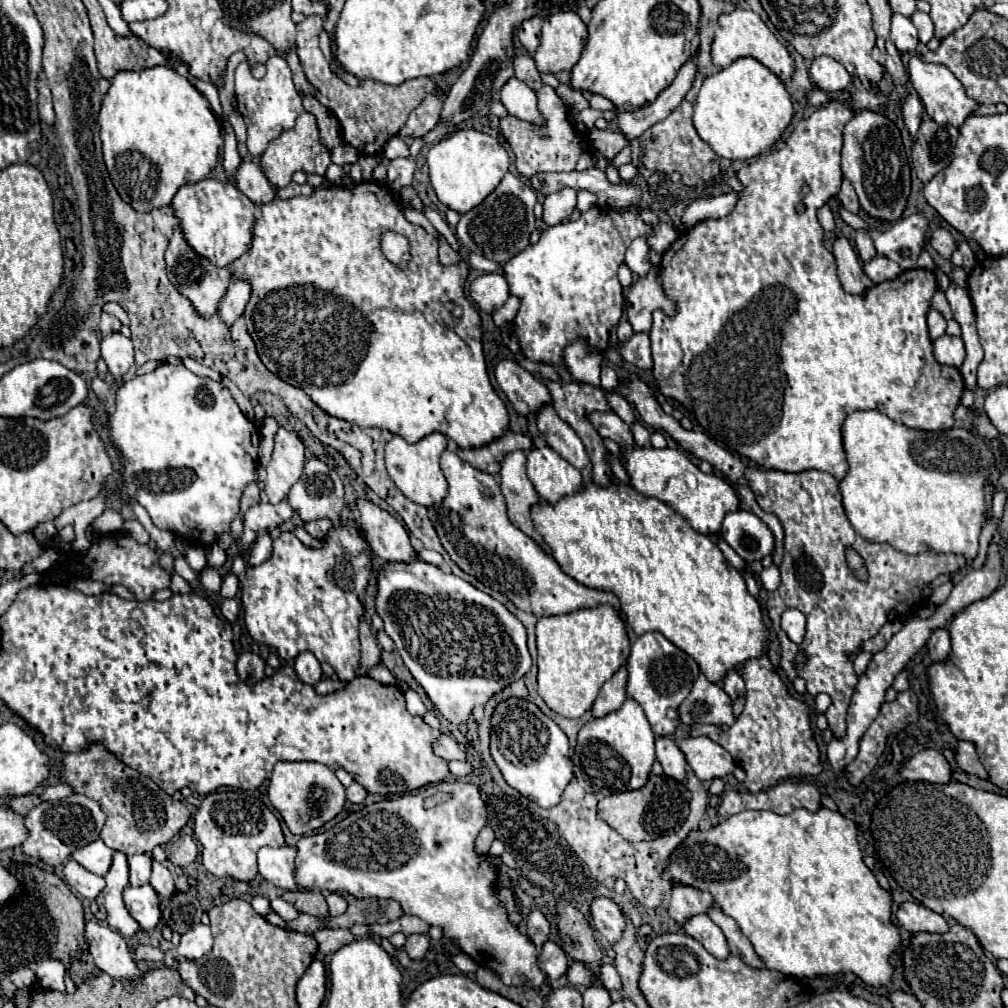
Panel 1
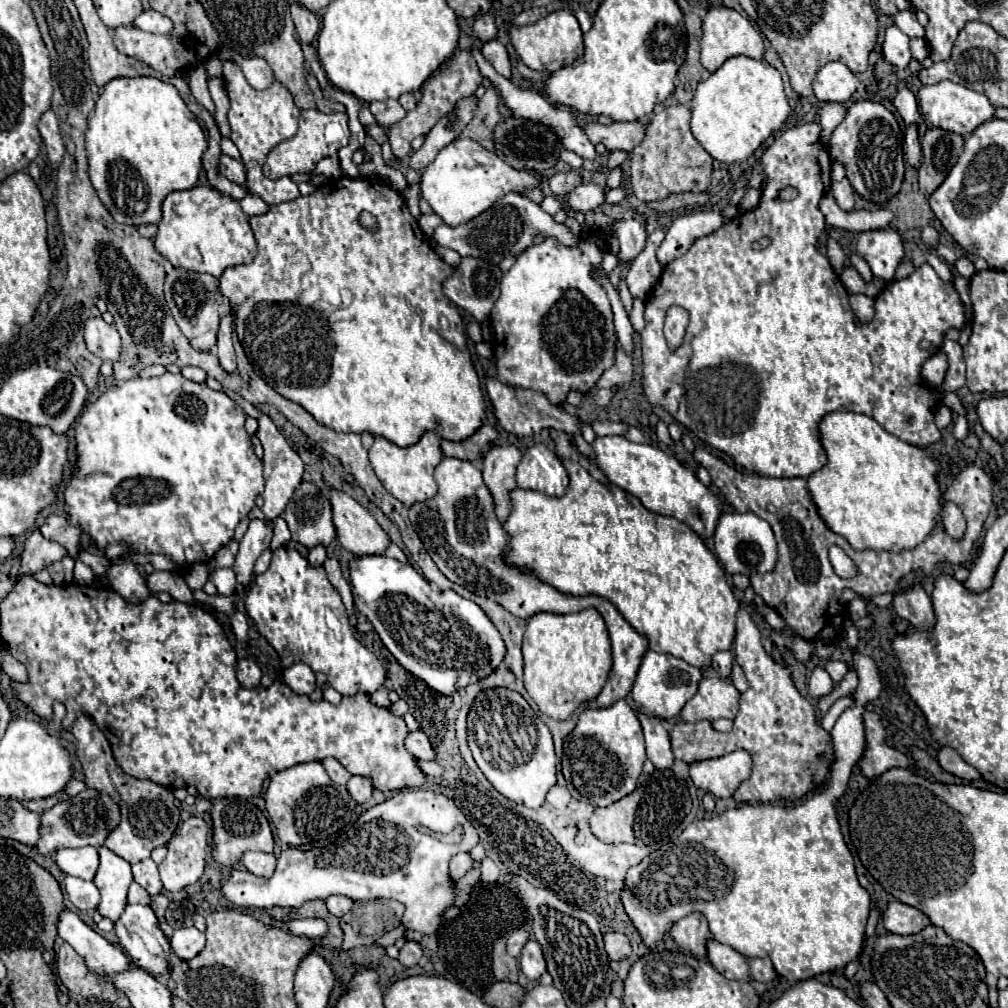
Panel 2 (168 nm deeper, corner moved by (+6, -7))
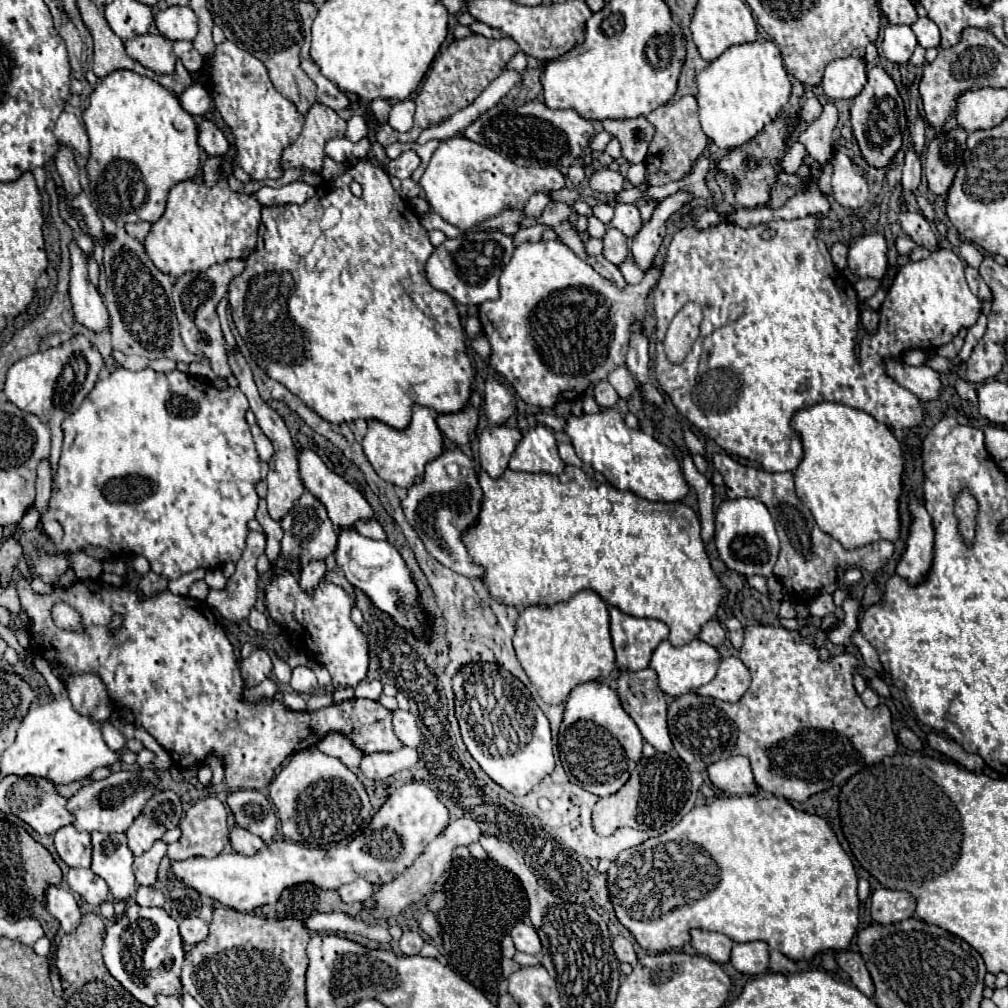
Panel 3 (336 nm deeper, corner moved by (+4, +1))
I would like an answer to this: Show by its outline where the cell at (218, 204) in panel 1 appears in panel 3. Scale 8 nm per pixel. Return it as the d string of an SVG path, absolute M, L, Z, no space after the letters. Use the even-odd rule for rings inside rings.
M226 178L208 188L192 180L178 182L170 194L166 212L152 224L144 248L158 270L172 278L186 272L202 272L212 264L222 264L230 258L246 260L256 248L262 206L254 196L240 194L228 188Z

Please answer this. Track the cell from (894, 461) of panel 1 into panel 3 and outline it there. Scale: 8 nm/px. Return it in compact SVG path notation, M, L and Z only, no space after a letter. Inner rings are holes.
M820 402L792 416L804 456L794 474L800 502L814 514L818 528L854 550L878 540L894 542L900 532L898 498L902 492L904 452L894 434L870 414L836 402Z

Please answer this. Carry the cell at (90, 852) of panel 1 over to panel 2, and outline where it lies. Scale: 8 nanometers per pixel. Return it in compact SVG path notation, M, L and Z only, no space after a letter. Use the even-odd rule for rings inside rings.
M94 846L74 848L74 850L58 850L56 864L64 874L78 876L82 880L92 880L98 870L98 850Z

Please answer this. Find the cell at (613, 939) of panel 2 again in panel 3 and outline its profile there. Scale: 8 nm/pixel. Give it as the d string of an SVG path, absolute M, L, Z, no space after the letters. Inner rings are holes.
M616 936L616 938L614 938L614 942L612 942L612 946L614 946L616 958L618 958L620 962L628 962L628 964L632 964L632 966L634 966L634 962L638 962L636 952L634 952L634 946L632 946L626 938Z

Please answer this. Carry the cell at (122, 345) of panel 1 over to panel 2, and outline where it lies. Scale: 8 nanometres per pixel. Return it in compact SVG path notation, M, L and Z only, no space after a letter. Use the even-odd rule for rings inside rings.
M90 318L86 322L84 340L88 350L98 356L104 362L116 362L120 358L120 336L118 330L110 324L106 324L102 318Z

